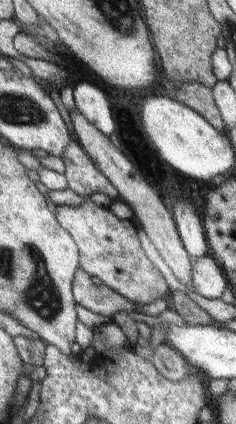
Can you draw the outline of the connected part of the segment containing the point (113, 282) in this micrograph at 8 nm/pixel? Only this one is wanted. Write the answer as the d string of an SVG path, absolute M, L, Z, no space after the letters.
M90 199L78 207L54 205L54 214L61 227L76 240L77 247L80 248L81 270L87 275L96 278L127 301L144 306L167 293L167 285L163 283L161 273L139 249L135 225L131 231L133 235L129 235L129 229L125 229L125 223L130 220L118 219L108 208L99 207L91 203Z

